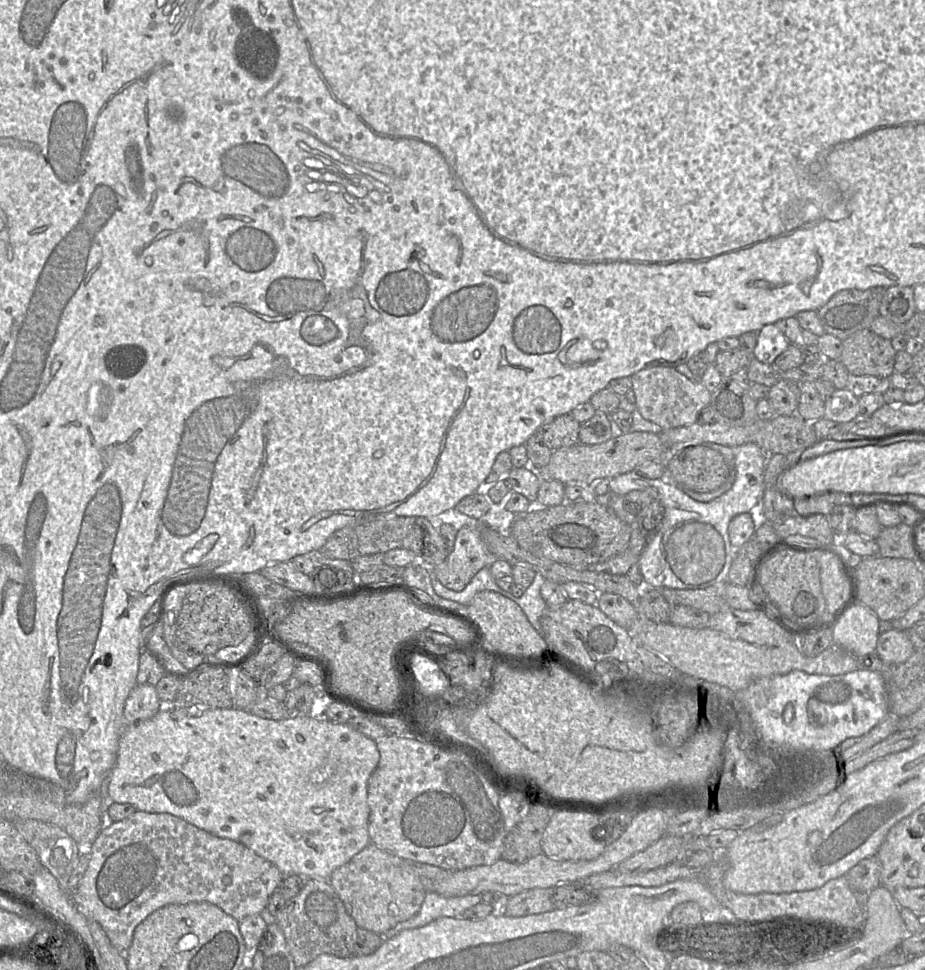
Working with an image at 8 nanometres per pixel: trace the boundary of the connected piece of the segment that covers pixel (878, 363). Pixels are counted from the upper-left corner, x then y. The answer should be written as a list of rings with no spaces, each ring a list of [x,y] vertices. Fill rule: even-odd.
[[[863,329],[842,341],[843,350],[839,360],[850,374],[889,378],[894,372],[897,351],[890,340]]]

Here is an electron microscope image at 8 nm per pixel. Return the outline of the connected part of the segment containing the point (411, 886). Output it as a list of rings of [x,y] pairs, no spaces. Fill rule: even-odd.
[[[370,843],[349,862],[332,872],[328,881],[337,892],[346,911],[355,920],[358,927],[382,935],[399,922],[406,921],[419,912],[428,890],[426,883],[415,872],[408,861],[412,860],[404,860]]]

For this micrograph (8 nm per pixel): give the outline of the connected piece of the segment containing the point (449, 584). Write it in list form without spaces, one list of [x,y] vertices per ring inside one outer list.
[[[462,527],[445,561],[431,569],[433,577],[446,588],[461,591],[476,573],[495,560],[481,539],[480,527]]]

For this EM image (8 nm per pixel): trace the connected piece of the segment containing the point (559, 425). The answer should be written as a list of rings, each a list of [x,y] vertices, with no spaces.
[[[564,414],[540,426],[536,432],[541,434],[546,445],[554,450],[579,444],[580,423],[571,414]]]

